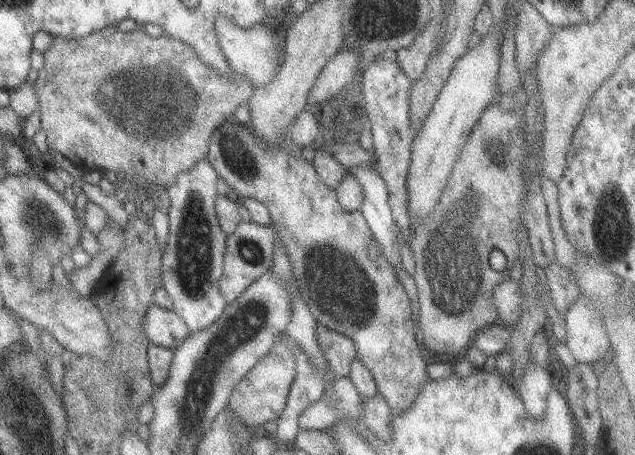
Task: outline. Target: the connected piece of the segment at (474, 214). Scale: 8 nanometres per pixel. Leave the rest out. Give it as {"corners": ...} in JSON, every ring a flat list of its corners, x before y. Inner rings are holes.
{"corners":[[498,99,491,103,477,119,459,151,437,205,425,223,415,224,410,230,407,244,415,261,412,278,419,304,417,325,423,335,421,345,427,350,462,356,471,346,475,335,497,321,496,309,491,301,492,289,508,279,509,269,518,257,519,225,522,224,520,197,524,189,521,168,523,127,524,121,521,121,517,112,501,109],[492,249,499,249,505,256,506,263,502,271,489,268,487,257]]}

